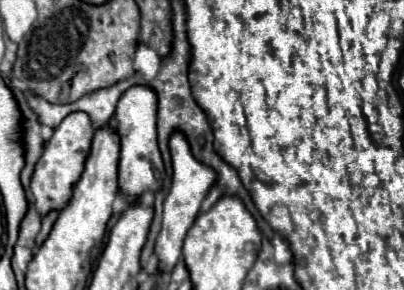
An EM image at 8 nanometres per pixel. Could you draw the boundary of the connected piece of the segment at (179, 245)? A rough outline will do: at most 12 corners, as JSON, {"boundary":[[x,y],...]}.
{"boundary":[[181,132],[169,142],[173,182],[157,266],[169,272],[215,172],[197,162]]}

